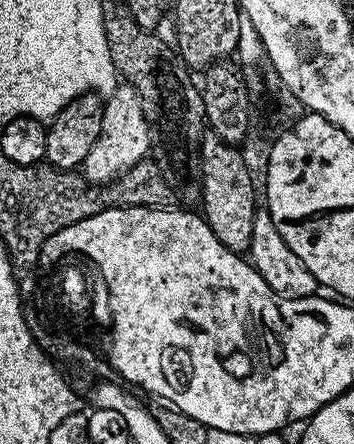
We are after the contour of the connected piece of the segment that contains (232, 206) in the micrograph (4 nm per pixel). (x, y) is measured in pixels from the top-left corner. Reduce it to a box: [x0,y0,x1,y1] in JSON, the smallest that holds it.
[201,134,255,252]

